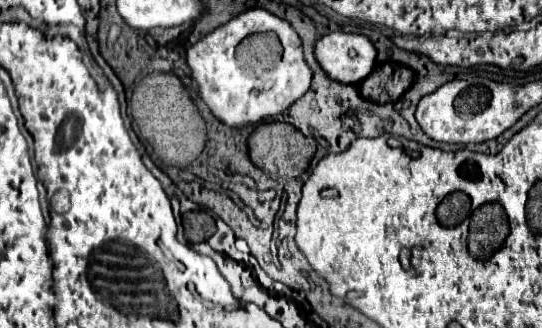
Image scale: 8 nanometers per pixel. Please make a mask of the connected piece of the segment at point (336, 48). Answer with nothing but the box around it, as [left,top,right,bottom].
[315,32,377,84]

